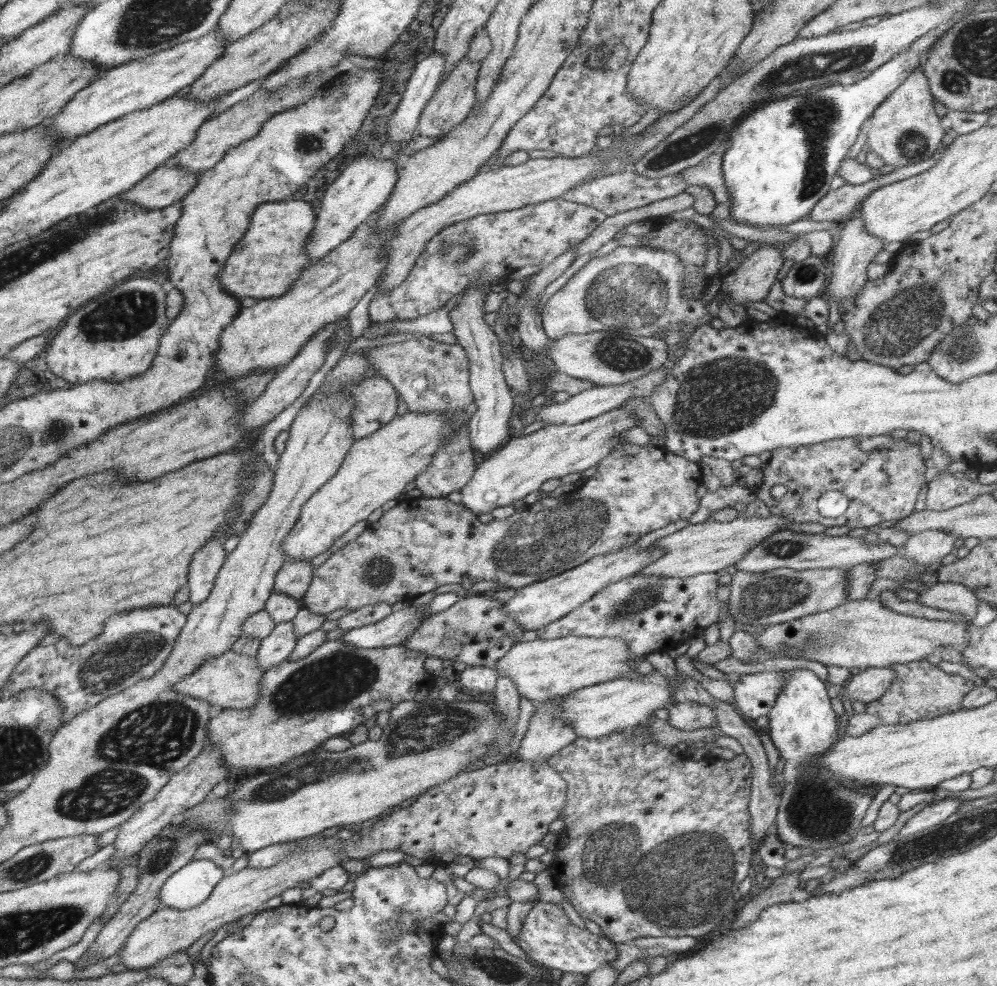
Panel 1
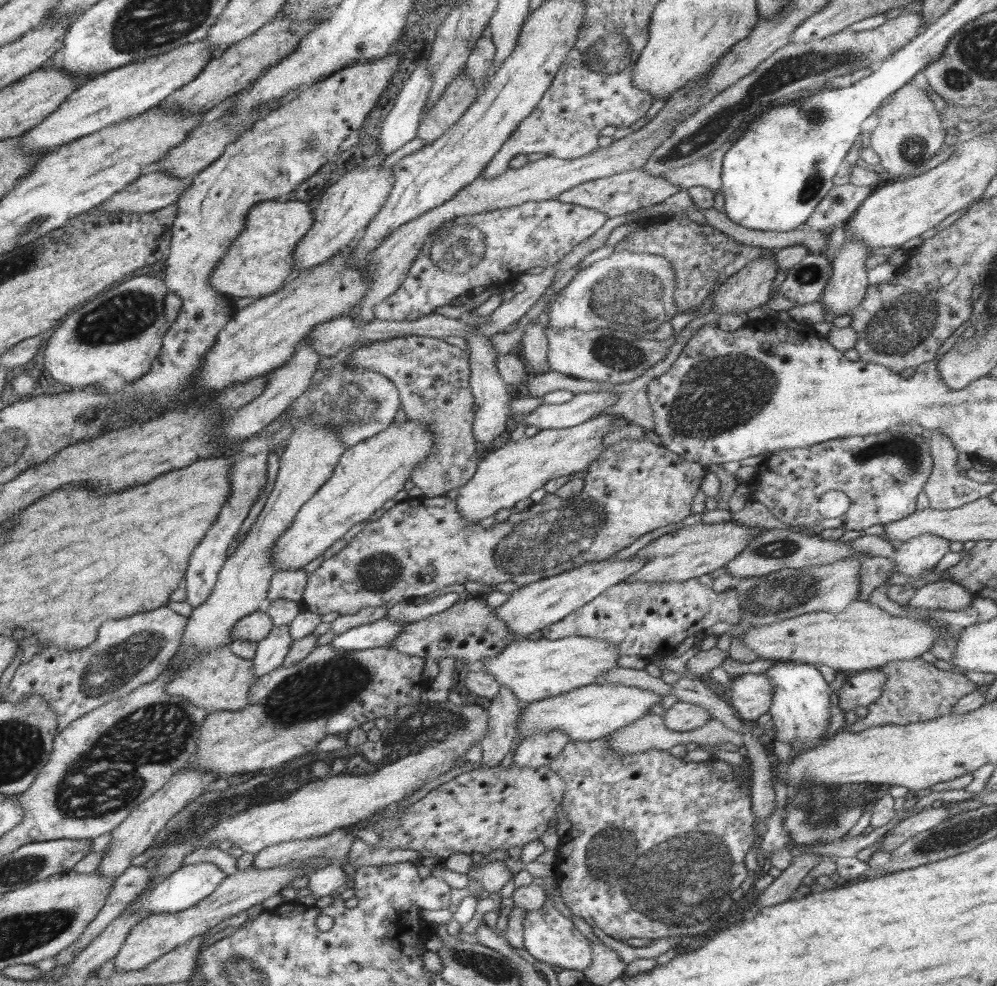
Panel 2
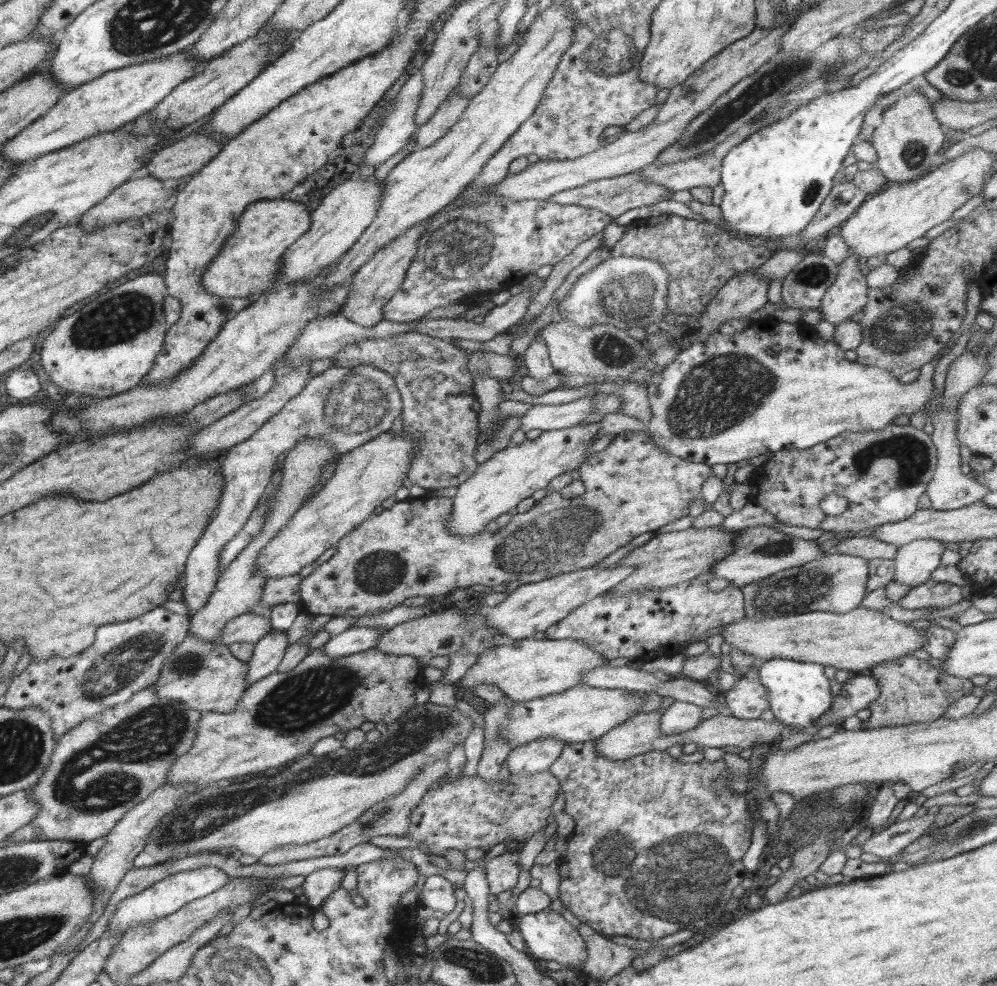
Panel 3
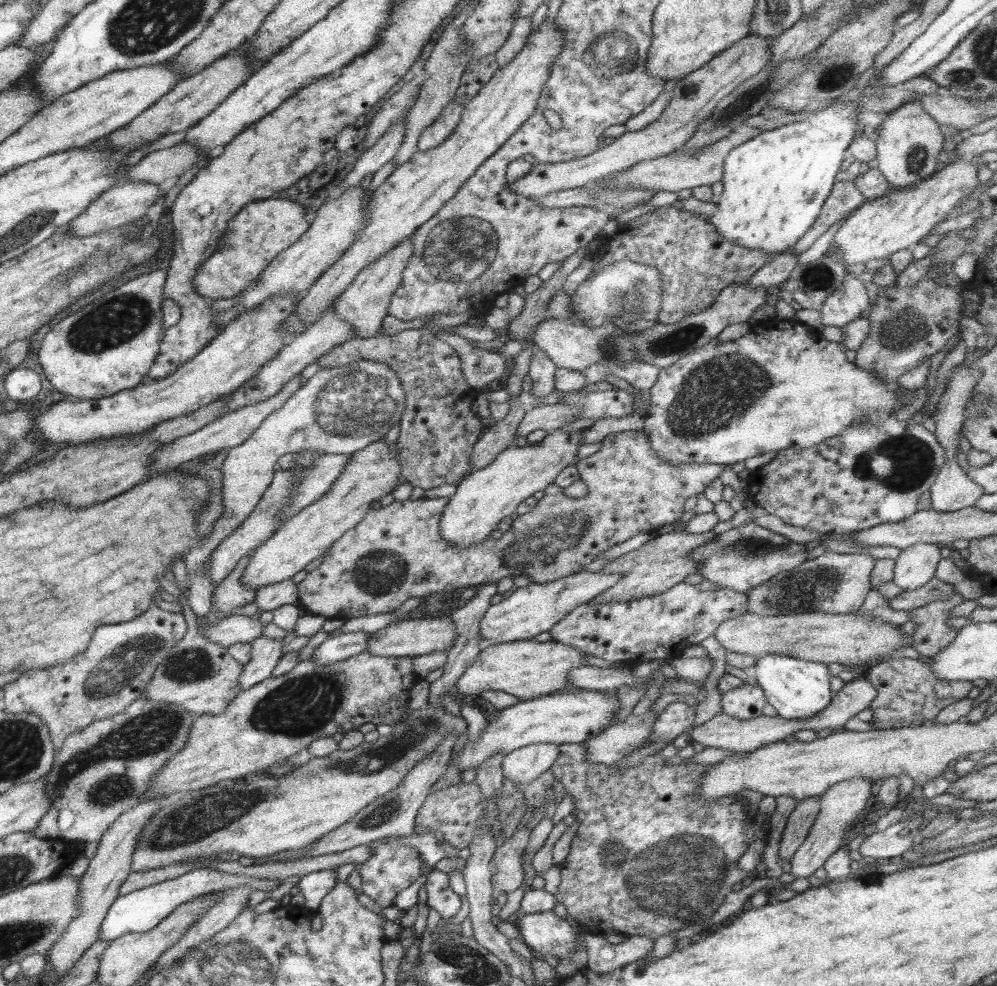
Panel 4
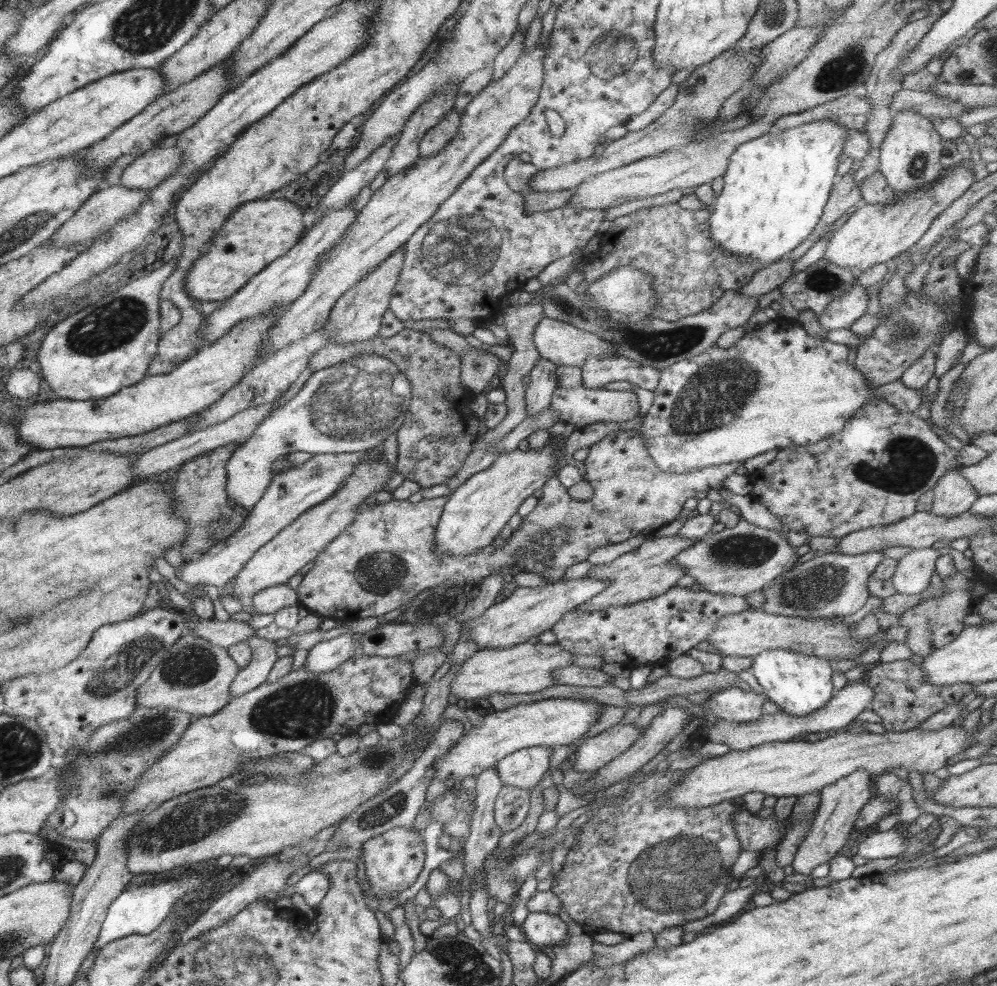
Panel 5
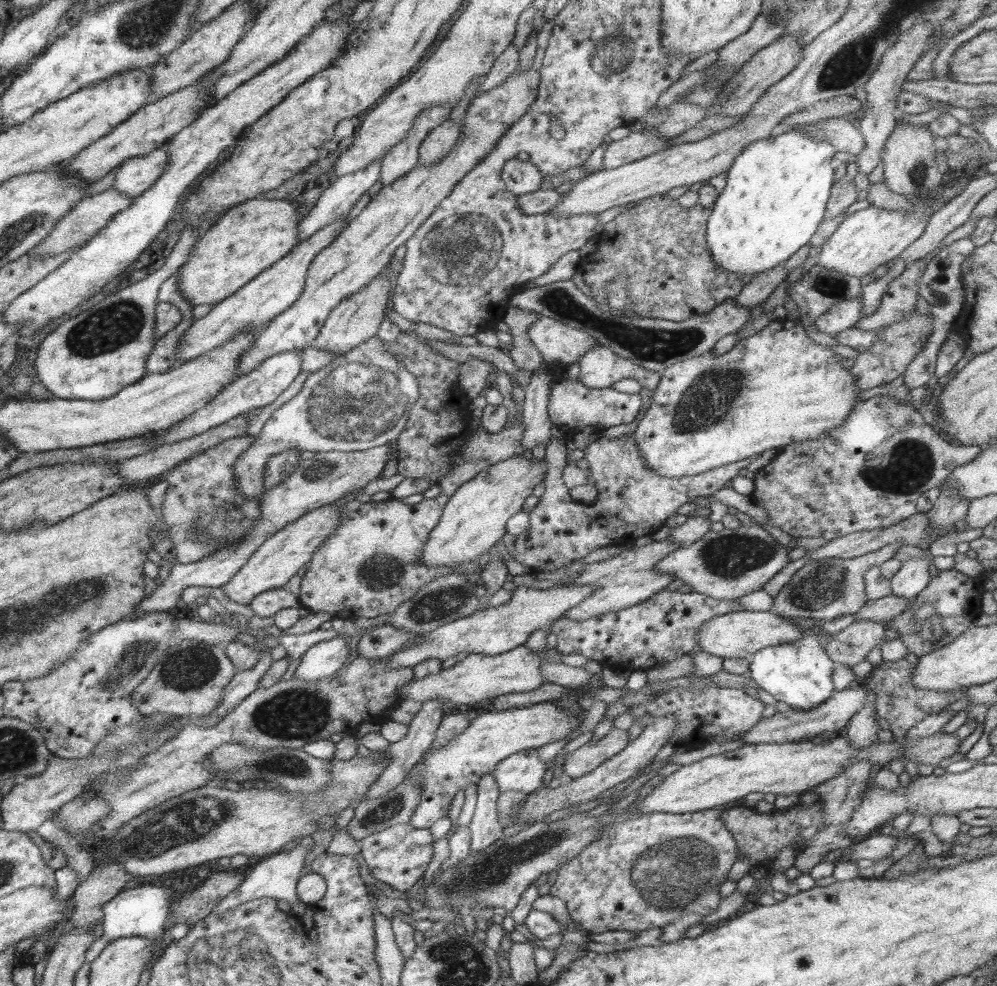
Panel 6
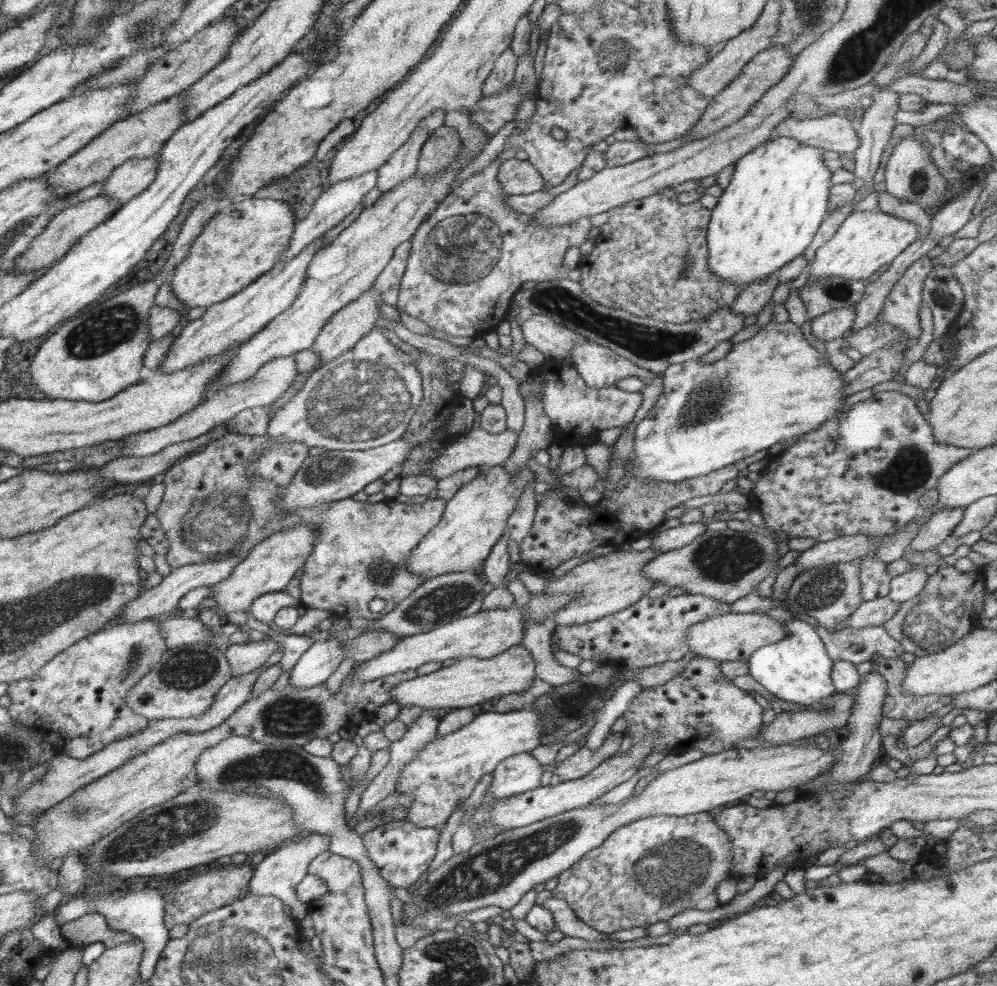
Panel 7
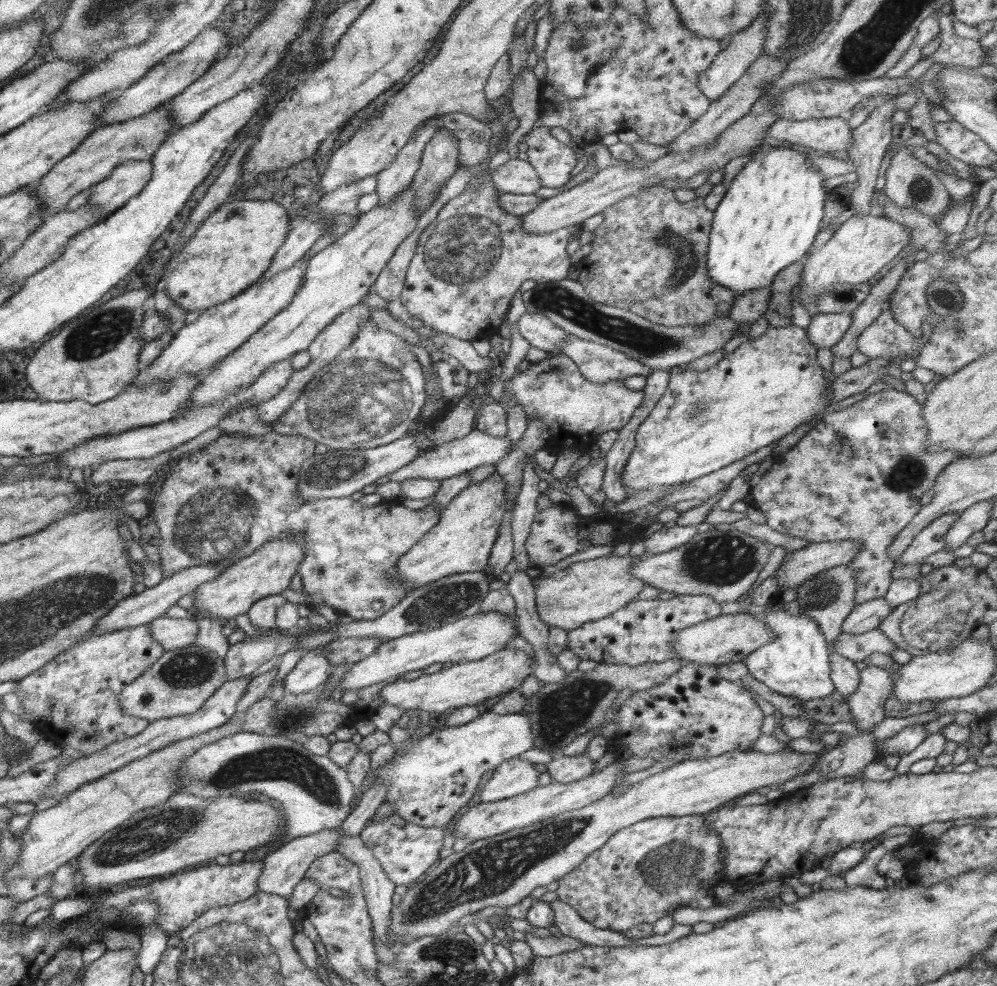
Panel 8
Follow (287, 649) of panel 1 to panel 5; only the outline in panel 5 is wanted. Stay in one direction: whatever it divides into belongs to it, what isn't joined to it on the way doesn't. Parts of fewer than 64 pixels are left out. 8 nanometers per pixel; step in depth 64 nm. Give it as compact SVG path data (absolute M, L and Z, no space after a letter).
M254 635L246 642L250 645L253 652L252 658L244 668L239 669L236 679L230 685L230 696L232 696L232 699L244 696L246 692L251 692L254 688L261 686L279 658L274 641Z

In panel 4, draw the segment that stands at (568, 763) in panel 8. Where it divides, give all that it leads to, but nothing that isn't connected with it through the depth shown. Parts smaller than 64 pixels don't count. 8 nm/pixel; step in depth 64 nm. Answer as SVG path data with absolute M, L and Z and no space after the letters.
M656 714L630 715L624 722L612 724L604 731L588 738L586 757L589 763L615 765L646 744L656 723Z

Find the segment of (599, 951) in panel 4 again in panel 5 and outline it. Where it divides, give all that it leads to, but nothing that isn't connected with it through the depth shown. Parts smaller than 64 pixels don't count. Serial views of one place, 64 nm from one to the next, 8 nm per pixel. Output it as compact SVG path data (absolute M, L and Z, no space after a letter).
M650 931L630 935L627 940L611 946L594 941L592 944L593 962L597 966L614 966L621 962L626 963L628 960L634 959L636 955L648 952L654 946L655 934Z

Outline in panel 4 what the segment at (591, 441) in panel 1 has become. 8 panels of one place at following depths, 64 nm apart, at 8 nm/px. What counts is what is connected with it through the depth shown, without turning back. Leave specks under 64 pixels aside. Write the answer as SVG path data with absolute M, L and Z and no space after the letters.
M549 431L539 443L510 446L499 452L484 468L470 472L457 485L456 493L449 499L440 517L439 529L444 540L459 547L469 547L491 538L490 534L500 520L516 515L520 502L536 492L544 491L567 465L578 461L576 454L584 431Z

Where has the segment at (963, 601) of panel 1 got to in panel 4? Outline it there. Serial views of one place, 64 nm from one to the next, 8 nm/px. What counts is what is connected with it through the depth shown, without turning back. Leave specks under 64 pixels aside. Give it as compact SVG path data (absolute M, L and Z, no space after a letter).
M934 577L916 590L902 591L900 595L890 598L889 604L896 611L910 611L916 608L922 608L936 600L946 600L954 593L954 587L950 583Z

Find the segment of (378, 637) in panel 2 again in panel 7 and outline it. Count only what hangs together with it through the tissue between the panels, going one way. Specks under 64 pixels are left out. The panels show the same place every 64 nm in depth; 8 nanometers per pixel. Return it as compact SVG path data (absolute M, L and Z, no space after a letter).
M332 636L326 641L315 641L293 666L288 684L292 688L322 686L336 672L345 659L343 637Z

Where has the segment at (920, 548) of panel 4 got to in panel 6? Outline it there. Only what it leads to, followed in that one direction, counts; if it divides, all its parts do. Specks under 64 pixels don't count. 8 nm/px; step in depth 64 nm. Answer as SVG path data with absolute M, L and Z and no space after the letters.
M924 555L902 561L901 569L891 578L892 595L903 599L918 596L931 581L928 573L931 563Z

